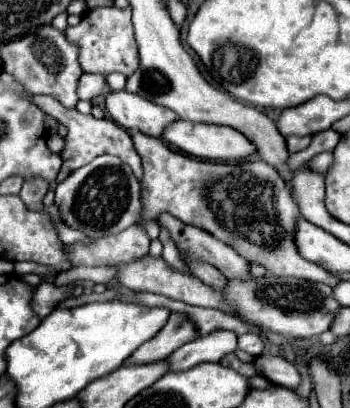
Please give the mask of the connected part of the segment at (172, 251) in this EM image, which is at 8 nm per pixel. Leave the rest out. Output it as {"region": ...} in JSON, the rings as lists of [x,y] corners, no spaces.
{"region":[[[162,228],[162,234],[160,234],[160,242],[164,244],[162,258],[166,260],[166,264],[168,264],[172,270],[176,270],[176,272],[190,274],[190,268],[188,268],[188,266],[184,264],[184,260],[180,258],[180,254],[178,254],[178,248],[172,244],[172,240],[170,240],[168,232],[164,232],[164,228]]]}

